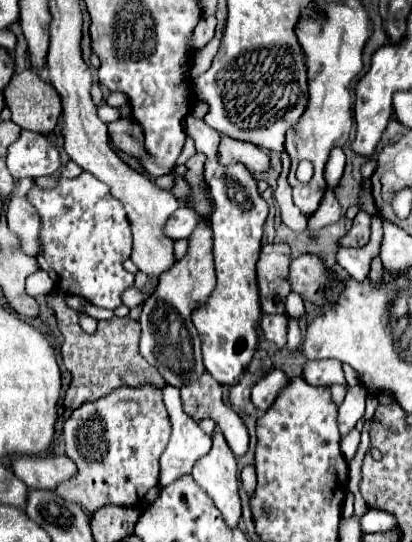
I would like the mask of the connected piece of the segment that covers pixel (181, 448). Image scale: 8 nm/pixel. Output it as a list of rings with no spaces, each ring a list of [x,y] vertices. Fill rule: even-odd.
[[[165,386],[163,388],[163,402],[167,406],[167,412],[169,412],[169,420],[171,420],[171,426],[173,426],[173,432],[171,432],[171,438],[169,438],[169,444],[161,456],[161,470],[159,470],[159,486],[167,486],[171,484],[173,480],[177,480],[179,476],[183,474],[191,474],[191,468],[193,464],[205,456],[209,450],[211,450],[211,436],[205,434],[199,424],[189,416],[185,414],[183,410],[183,404],[181,404],[181,398],[179,398],[179,390],[175,386]]]

